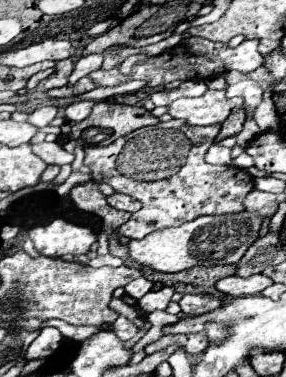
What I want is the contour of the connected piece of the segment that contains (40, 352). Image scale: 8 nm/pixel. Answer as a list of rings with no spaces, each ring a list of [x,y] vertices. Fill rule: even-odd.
[[[45,327],[45,329],[41,329],[39,337],[29,345],[29,349],[25,351],[25,357],[29,361],[31,359],[41,359],[41,357],[51,357],[61,347],[61,339],[63,339],[63,335],[59,333],[59,329]]]

